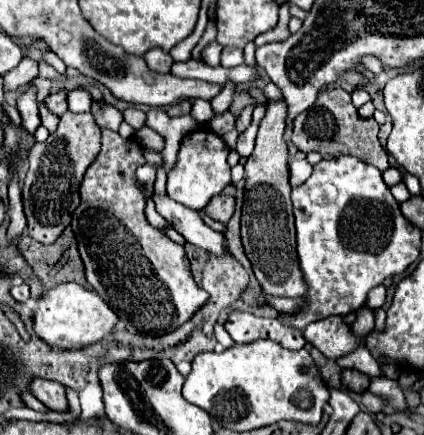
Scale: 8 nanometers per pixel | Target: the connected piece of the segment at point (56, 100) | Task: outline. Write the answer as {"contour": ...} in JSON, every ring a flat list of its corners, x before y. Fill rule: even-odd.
{"contour":[[60,90,60,92,54,92,50,94,46,100,44,100,44,106,54,112,56,116,62,116,66,110,68,110,68,104,66,104,66,90]]}

